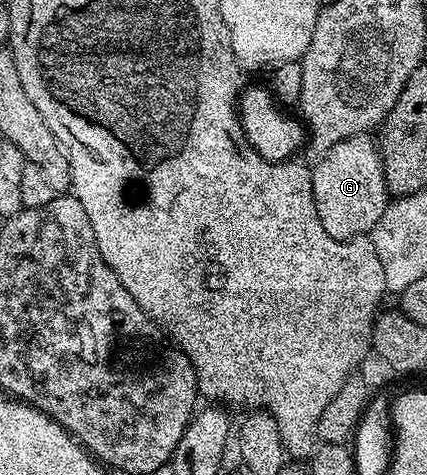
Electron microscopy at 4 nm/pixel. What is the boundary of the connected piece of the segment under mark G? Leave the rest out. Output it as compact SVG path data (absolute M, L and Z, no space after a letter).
M357 134L348 140L340 140L340 144L328 148L328 152L317 161L312 166L312 192L324 232L336 240L369 235L392 198L386 191L382 157L375 139Z

